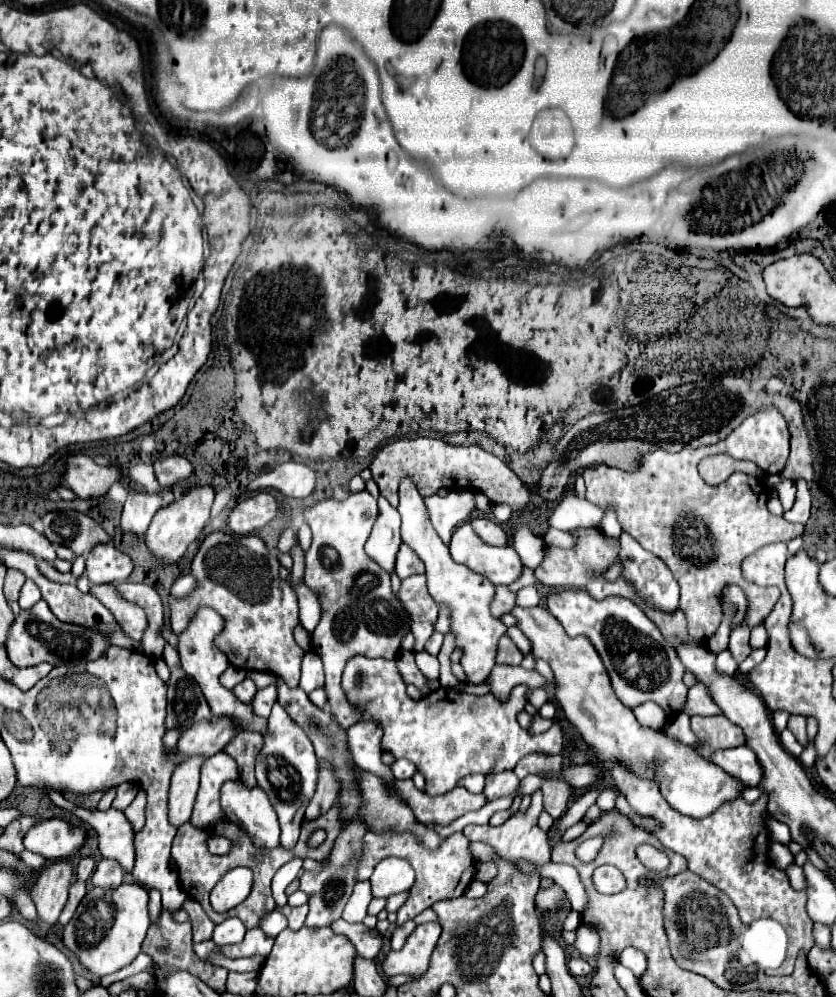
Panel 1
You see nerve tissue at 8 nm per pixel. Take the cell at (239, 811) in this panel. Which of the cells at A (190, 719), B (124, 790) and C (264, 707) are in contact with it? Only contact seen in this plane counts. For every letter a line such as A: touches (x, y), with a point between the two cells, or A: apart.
A: apart
B: apart
C: apart

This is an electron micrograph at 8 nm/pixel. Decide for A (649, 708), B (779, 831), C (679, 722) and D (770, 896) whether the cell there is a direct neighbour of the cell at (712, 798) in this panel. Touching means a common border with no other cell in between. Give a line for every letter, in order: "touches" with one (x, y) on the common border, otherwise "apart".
A: touches (643, 724)
B: apart
C: touches (679, 740)
D: touches (681, 812)

